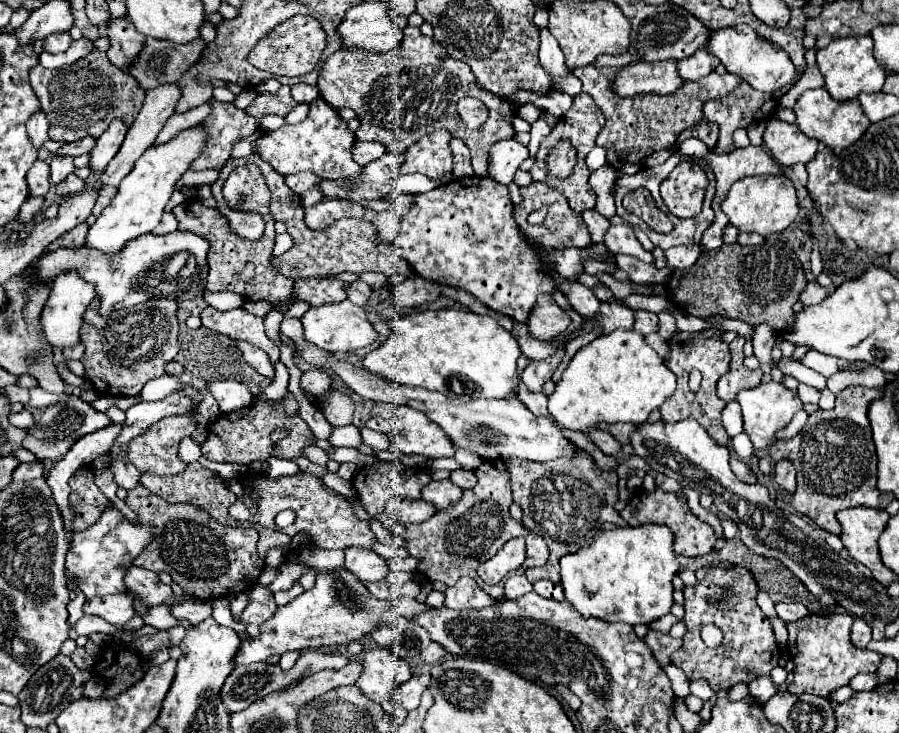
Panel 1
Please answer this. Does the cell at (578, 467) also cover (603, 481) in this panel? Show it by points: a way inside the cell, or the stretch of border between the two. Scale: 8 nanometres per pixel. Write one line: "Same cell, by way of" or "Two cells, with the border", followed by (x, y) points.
Same cell, by way of (590, 475)

